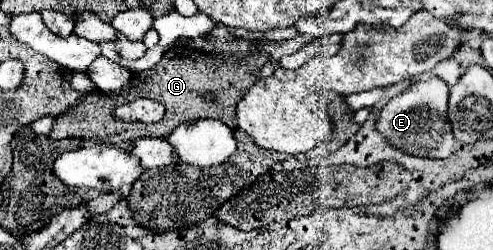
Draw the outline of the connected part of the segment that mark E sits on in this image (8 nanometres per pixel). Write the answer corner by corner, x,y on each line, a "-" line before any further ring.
427,77
413,81
403,93
395,95
381,111
375,121
377,133
383,135
391,147
415,157
437,157
445,159
455,149
455,137
447,119
447,97
449,87
439,77

